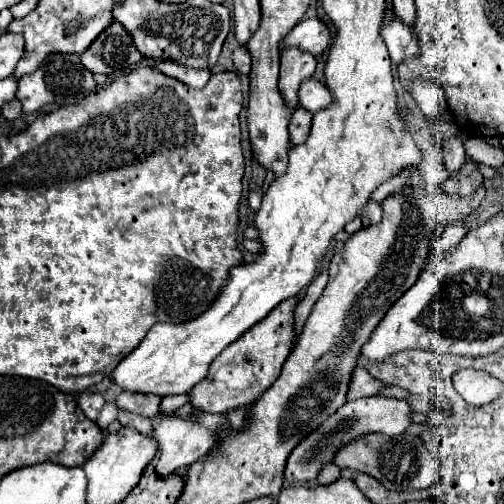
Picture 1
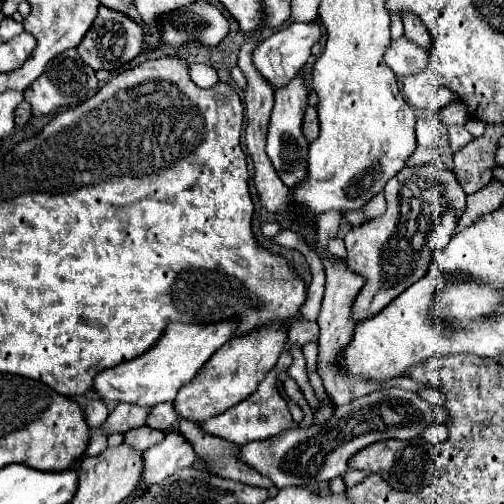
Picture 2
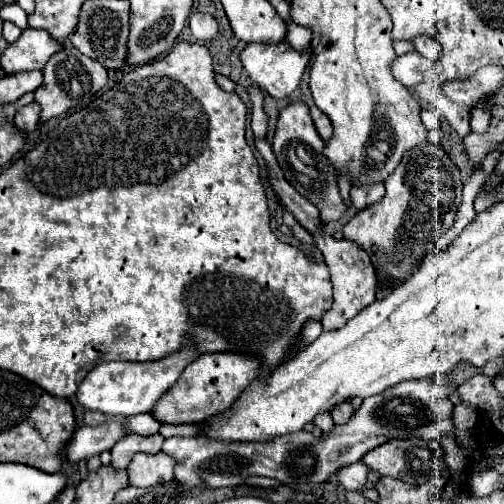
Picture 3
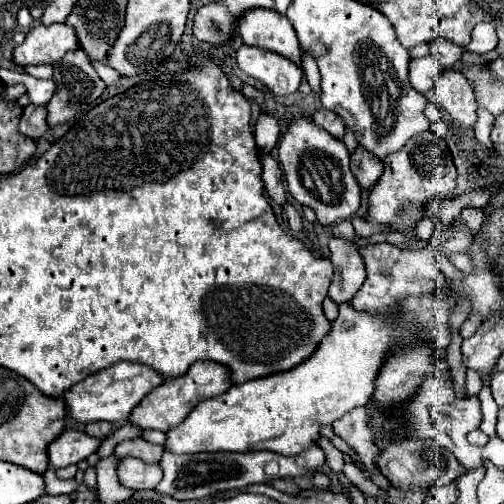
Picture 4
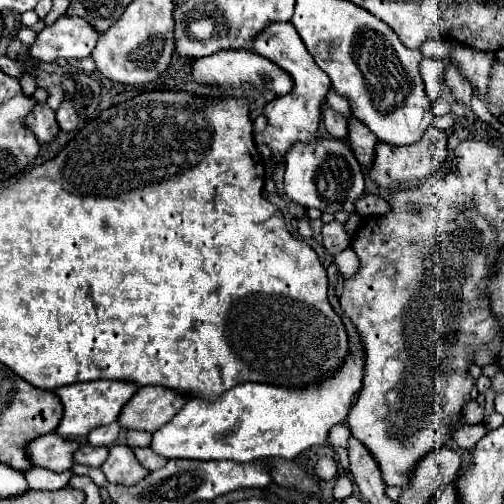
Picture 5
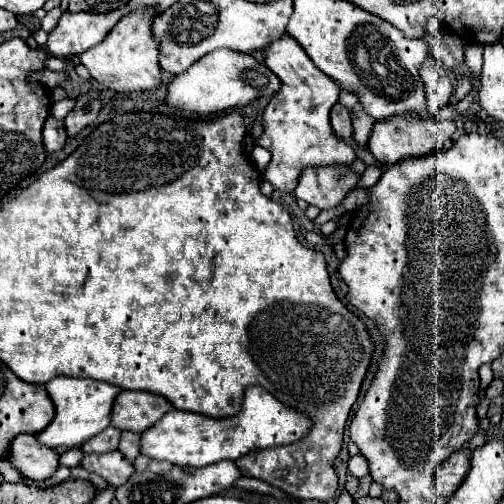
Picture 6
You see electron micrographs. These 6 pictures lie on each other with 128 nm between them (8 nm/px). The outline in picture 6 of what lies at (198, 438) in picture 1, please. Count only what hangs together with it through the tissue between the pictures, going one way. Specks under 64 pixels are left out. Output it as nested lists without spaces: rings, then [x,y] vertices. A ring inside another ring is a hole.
[[[118,450],[108,454],[84,454],[82,468],[98,474],[112,486],[124,484],[134,474],[134,466]]]

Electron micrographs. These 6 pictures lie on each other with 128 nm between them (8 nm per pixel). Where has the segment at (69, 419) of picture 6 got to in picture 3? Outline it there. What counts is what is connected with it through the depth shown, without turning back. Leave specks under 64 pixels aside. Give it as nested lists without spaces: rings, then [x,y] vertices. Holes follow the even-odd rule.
[[[182,350],[182,352],[174,352],[174,354],[166,356],[164,360],[156,360],[156,362],[124,360],[102,362],[96,368],[92,368],[92,372],[88,372],[88,376],[82,380],[80,388],[76,390],[76,398],[86,410],[102,412],[102,414],[114,416],[114,418],[130,418],[134,414],[150,412],[152,406],[158,402],[158,398],[168,388],[174,386],[174,382],[182,374],[182,370],[194,358],[198,358],[198,352]]]

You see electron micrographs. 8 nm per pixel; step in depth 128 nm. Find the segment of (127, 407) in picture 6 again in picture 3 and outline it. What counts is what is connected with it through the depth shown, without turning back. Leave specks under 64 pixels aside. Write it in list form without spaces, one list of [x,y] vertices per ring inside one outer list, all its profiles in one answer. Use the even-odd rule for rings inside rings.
[[[200,354],[184,368],[174,388],[170,388],[152,408],[152,416],[162,424],[198,424],[204,418],[230,408],[240,392],[258,376],[260,362],[238,354]]]

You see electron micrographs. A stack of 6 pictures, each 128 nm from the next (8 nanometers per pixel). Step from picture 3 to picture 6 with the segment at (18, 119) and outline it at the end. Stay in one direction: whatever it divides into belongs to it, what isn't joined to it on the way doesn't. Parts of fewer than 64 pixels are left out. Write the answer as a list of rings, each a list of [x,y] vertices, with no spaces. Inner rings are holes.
[[[52,116],[46,118],[42,136],[44,136],[44,146],[46,146],[48,152],[58,152],[58,150],[62,150],[64,144],[66,144],[66,140],[68,140],[68,134],[66,134],[64,124],[62,124],[60,120],[52,118]]]

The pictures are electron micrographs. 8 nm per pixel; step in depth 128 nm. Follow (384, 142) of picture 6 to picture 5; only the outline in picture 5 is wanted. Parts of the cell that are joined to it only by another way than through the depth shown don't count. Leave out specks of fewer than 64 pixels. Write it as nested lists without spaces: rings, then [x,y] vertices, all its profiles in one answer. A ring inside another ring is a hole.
[[[430,126],[424,136],[414,142],[412,146],[400,146],[400,148],[392,148],[390,144],[378,142],[376,150],[374,150],[374,162],[370,166],[370,176],[374,178],[374,182],[380,188],[396,188],[396,186],[404,186],[410,182],[420,182],[426,180],[428,176],[434,174],[436,168],[440,168],[446,162],[448,150],[446,150],[446,132]]]

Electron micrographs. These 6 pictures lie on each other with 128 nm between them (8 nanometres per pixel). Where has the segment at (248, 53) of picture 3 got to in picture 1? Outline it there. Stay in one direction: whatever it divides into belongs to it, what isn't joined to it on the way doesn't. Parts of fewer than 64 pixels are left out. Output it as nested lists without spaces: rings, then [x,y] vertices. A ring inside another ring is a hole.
[[[306,18],[298,22],[280,42],[280,50],[298,48],[310,54],[322,54],[330,42],[330,32],[318,18]]]

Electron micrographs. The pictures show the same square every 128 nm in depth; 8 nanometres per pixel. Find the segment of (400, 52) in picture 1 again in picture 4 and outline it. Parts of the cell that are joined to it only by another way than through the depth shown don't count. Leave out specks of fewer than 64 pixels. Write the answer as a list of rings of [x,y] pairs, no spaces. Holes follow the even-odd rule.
[[[432,56],[414,58],[410,62],[410,84],[418,92],[428,94],[428,92],[432,92],[432,84],[436,84],[436,76],[440,70],[442,70],[442,66],[436,64],[436,60],[432,60]]]

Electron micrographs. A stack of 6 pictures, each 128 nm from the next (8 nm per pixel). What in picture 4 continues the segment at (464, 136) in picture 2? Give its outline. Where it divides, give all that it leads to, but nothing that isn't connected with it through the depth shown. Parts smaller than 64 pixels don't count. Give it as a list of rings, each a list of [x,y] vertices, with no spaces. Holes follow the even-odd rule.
[[[442,72],[436,78],[438,104],[464,128],[472,128],[476,124],[476,98],[472,86],[460,72]]]

